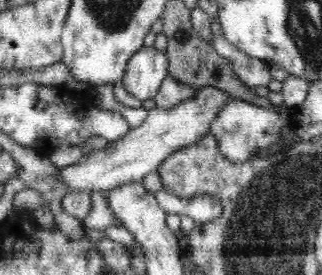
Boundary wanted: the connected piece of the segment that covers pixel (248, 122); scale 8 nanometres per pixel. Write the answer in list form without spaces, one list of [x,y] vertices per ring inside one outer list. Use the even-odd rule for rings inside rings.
[[[231,96],[227,104],[217,112],[209,133],[217,137],[221,154],[234,163],[253,159],[257,152],[269,148],[279,140],[279,134],[290,127],[289,108],[282,113],[265,107],[245,102]]]

